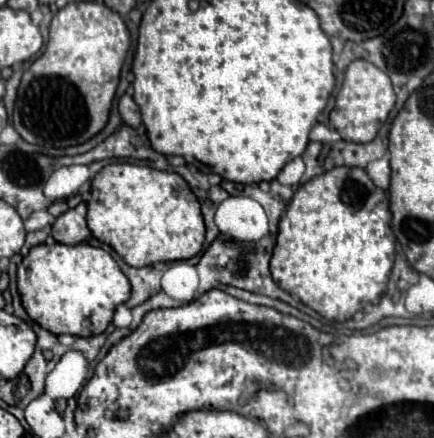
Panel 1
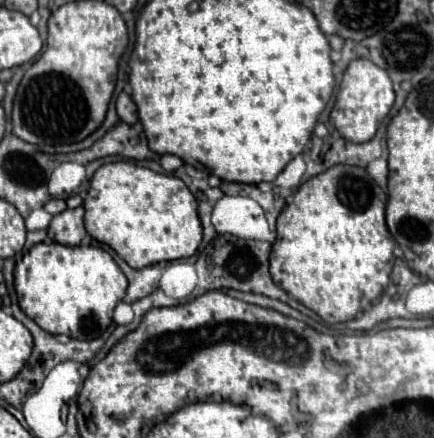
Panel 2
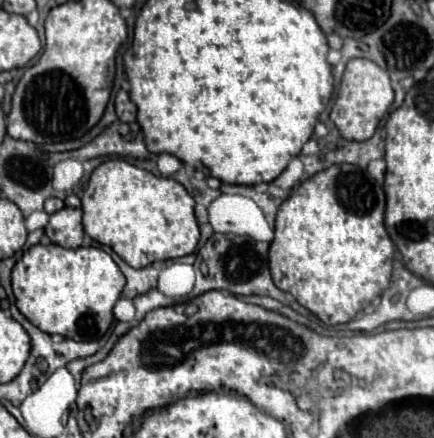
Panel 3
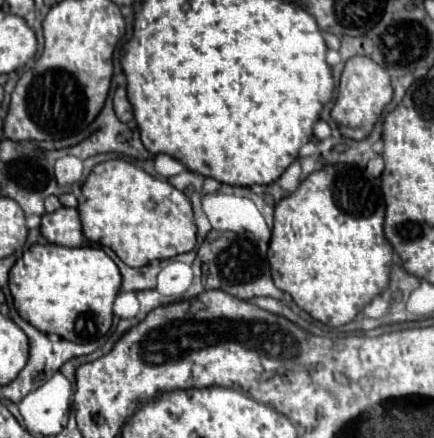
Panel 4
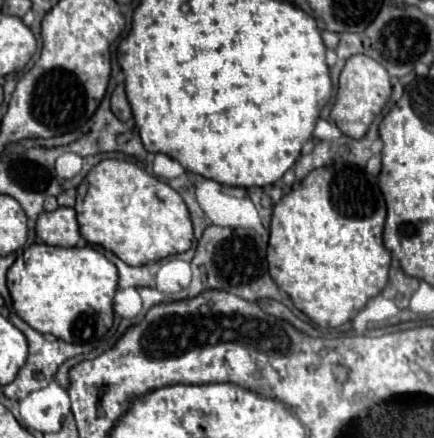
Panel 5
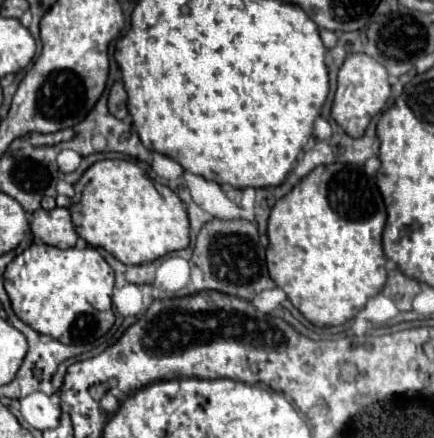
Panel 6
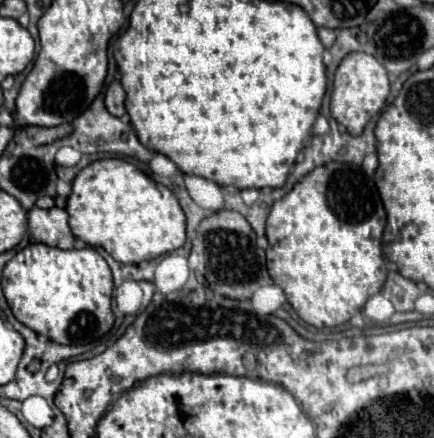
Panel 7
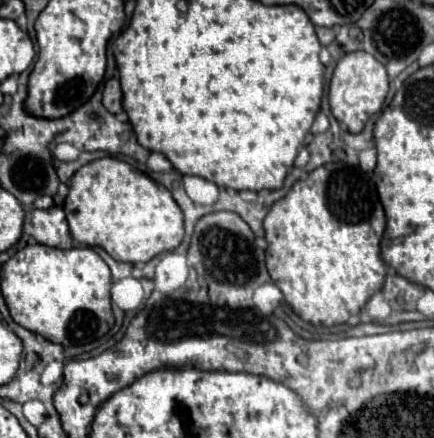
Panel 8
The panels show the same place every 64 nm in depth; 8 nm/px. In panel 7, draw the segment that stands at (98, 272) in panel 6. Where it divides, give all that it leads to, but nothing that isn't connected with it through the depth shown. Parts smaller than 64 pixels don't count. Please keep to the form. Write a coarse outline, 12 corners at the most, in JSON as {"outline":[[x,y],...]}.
{"outline":[[28,244],[2,272],[12,314],[58,344],[114,326],[90,246]]}

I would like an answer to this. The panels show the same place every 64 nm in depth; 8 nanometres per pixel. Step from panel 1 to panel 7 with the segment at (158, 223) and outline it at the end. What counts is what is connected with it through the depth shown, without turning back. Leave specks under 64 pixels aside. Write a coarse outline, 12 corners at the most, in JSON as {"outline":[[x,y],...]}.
{"outline":[[120,158],[72,182],[78,240],[138,264],[178,250],[176,196]]}

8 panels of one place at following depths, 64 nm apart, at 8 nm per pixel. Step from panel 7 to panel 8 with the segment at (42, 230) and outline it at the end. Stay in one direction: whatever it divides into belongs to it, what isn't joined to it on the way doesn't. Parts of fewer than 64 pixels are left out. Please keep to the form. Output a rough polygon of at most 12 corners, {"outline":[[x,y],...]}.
{"outline":[[58,206],[34,210],[24,234],[54,248],[70,248],[72,238]]}

